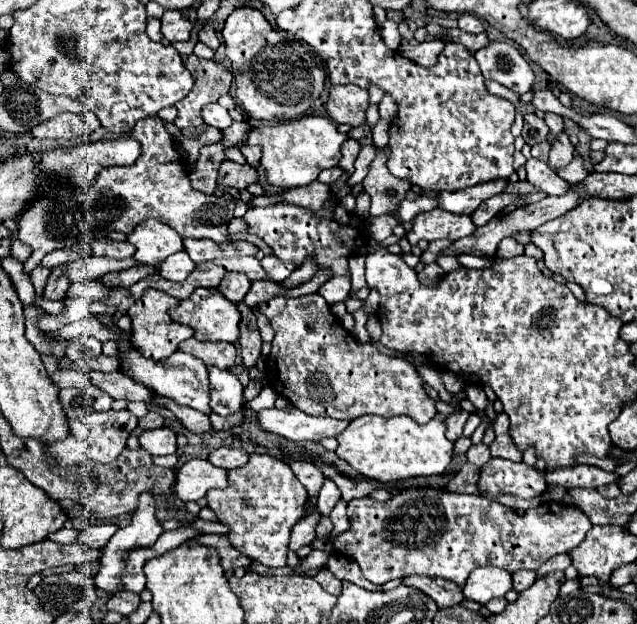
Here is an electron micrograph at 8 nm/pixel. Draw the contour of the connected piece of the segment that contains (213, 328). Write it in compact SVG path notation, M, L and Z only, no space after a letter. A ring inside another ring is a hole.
M195 289L187 299L179 301L177 307L173 307L169 311L171 319L187 325L195 331L195 339L199 341L227 341L227 343L235 343L239 339L239 311L237 305L231 303L229 299L225 299L217 289Z

